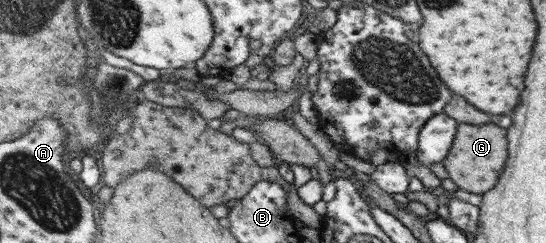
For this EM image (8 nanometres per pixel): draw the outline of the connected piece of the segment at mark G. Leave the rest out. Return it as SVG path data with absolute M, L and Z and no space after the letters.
M461 124L461 132L457 132L457 140L452 144L447 158L442 163L447 169L449 178L455 182L459 189L483 194L495 187L507 161L507 138L505 130L493 124L487 126L469 126Z

